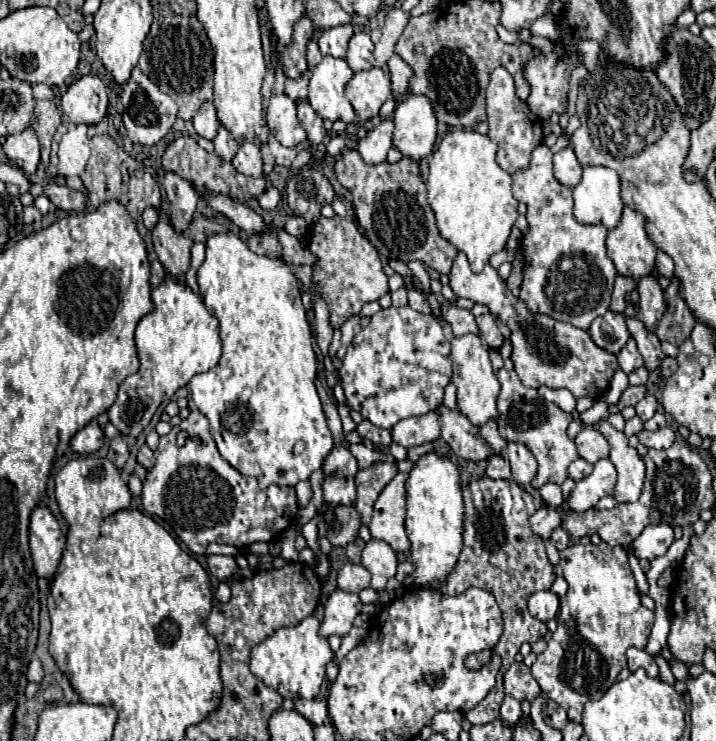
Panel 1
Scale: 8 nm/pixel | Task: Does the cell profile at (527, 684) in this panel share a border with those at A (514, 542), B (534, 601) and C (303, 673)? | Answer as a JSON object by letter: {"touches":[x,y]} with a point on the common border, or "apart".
{"A":{"touches":[503,677]},"B":"apart","C":"apart"}

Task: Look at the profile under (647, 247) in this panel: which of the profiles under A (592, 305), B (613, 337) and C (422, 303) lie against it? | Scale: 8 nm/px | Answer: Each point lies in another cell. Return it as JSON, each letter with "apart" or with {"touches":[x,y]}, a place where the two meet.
{"A":{"touches":[607,254]},"B":"apart","C":"apart"}

